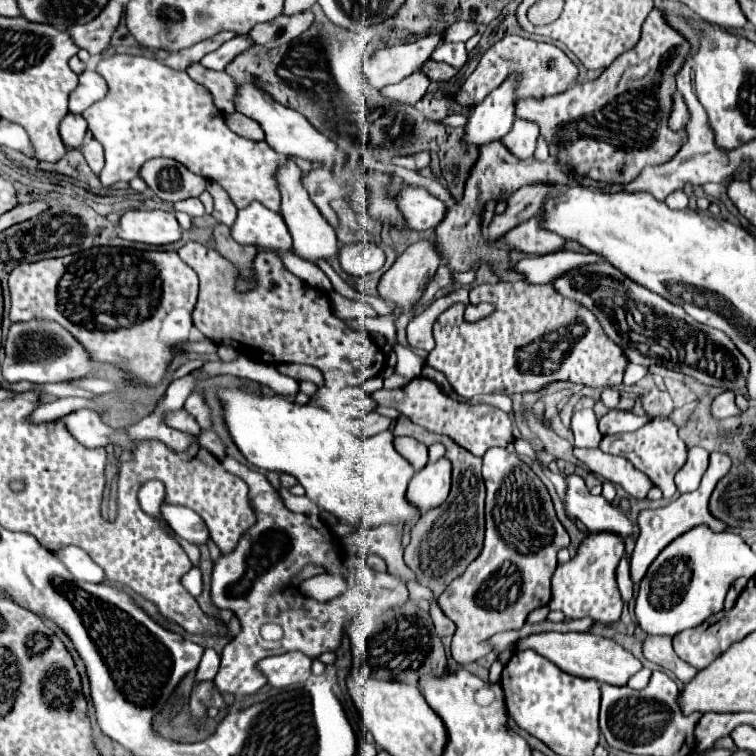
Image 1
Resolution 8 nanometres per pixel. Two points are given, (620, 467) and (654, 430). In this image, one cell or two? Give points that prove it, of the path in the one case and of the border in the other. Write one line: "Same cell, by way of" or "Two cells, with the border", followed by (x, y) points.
Two cells, with the border (599, 448), (602, 452), (621, 456), (629, 460), (634, 465), (634, 468), (637, 468), (650, 478), (653, 485)

